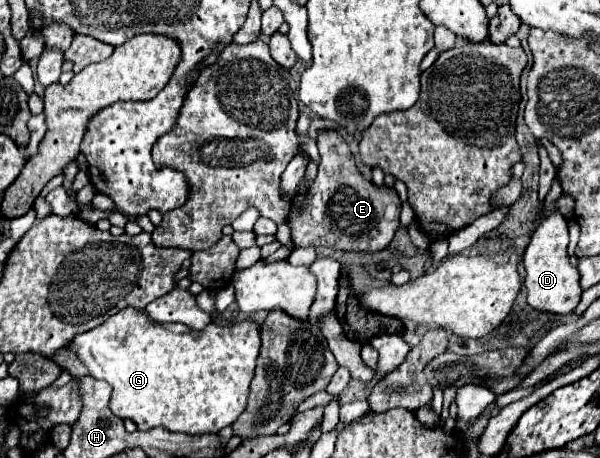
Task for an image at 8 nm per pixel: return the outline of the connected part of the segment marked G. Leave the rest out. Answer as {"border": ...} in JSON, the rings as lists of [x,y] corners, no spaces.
{"border":[[[125,308],[111,316],[101,326],[73,338],[77,358],[89,370],[89,376],[111,384],[111,412],[119,418],[131,418],[139,430],[163,426],[171,432],[183,434],[215,434],[239,418],[247,404],[249,382],[255,374],[255,360],[259,356],[261,338],[259,324],[243,320],[229,326],[215,322],[203,330],[191,330],[185,324],[159,324],[147,312]]]}

